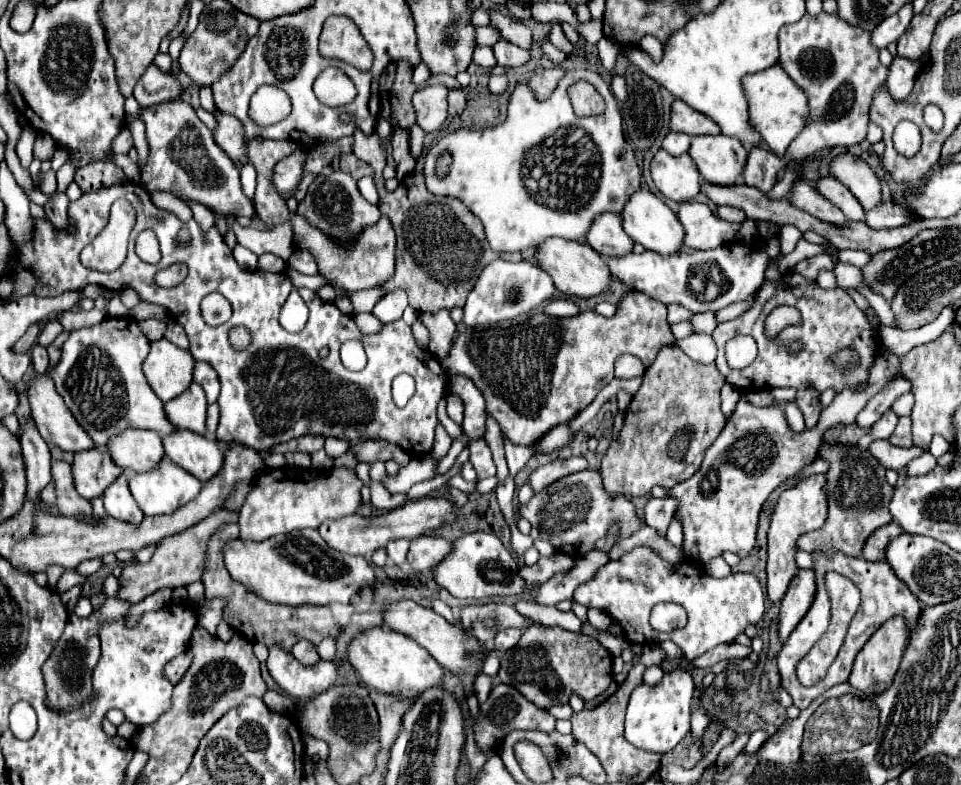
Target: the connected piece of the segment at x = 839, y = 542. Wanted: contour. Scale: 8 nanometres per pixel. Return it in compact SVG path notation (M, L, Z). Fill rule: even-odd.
M823 445L823 451L819 453L819 457L827 459L831 463L831 469L827 471L827 501L829 501L829 517L825 521L825 525L819 531L811 531L807 535L803 535L799 539L799 549L813 553L813 551L823 551L825 555L831 553L845 553L845 555L861 555L861 545L863 543L855 543L855 545L847 545L841 537L839 537L839 527L845 521L845 517L857 517L859 523L863 525L863 539L867 539L875 529L887 525L893 521L891 513L889 513L889 503L891 503L891 495L893 495L893 487L885 481L885 471L877 465L875 457L865 451L861 455L861 451L851 445Z

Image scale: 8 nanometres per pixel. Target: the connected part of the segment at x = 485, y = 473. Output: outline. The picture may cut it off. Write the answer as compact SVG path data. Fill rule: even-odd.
M477 439L477 441L469 443L469 449L471 449L471 463L477 471L477 477L479 479L493 477L495 475L495 463L493 463L489 445L483 439Z

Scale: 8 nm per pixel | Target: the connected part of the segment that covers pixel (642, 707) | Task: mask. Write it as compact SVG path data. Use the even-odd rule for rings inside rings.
M669 673L663 677L663 681L657 687L639 685L629 701L627 707L627 719L625 719L625 737L647 751L653 753L667 753L671 751L689 731L689 719L691 719L691 697L693 697L695 685L689 673Z

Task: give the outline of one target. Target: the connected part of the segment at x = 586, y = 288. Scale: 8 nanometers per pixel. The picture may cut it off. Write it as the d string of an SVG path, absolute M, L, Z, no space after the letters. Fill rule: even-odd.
M559 237L547 239L547 243L539 247L535 257L541 263L541 267L551 275L555 287L561 293L575 295L575 297L595 297L605 289L609 289L611 285L611 271L607 259L601 257L595 249L591 249L587 243L575 243Z

